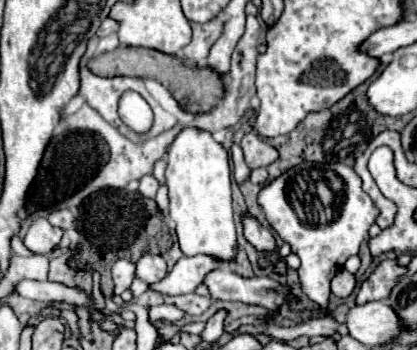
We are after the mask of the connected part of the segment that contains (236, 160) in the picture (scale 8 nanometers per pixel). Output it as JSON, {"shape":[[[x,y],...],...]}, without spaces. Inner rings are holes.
{"shape":[[[232,145],[230,155],[232,155],[232,163],[234,163],[234,179],[236,179],[238,185],[242,185],[242,183],[248,181],[248,177],[250,177],[250,169],[248,169],[248,165],[244,163],[240,145]]]}

